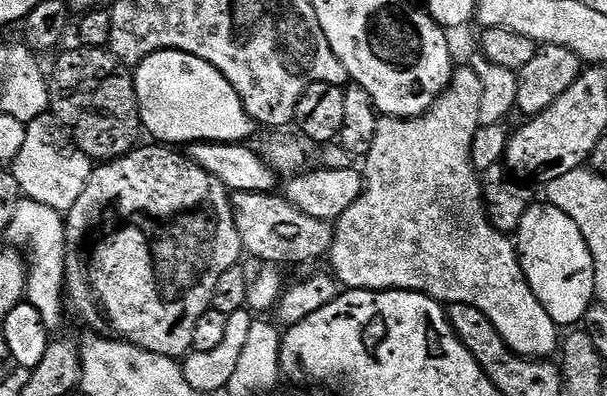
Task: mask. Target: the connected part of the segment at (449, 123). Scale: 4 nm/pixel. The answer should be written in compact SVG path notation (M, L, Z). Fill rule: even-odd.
M459 66L454 75L442 91L442 96L428 108L423 115L418 115L414 119L393 119L391 117L379 118L376 125L376 138L372 140L372 149L364 156L364 178L362 180L362 192L356 201L344 209L344 213L339 216L333 224L334 236L330 246L328 262L329 270L343 288L352 291L419 291L421 295L427 295L437 299L443 305L452 303L463 303L472 305L480 309L492 321L496 333L504 337L504 341L513 349L517 355L523 359L540 359L550 357L559 350L560 328L557 323L548 317L548 309L540 305L536 293L528 285L524 277L524 269L518 260L518 248L515 240L507 232L496 229L486 212L486 200L482 198L483 180L479 172L475 171L470 163L470 153L472 151L472 141L476 137L478 128L482 126L480 121L480 101L484 97L484 85L480 85L480 77L474 72L473 66Z

